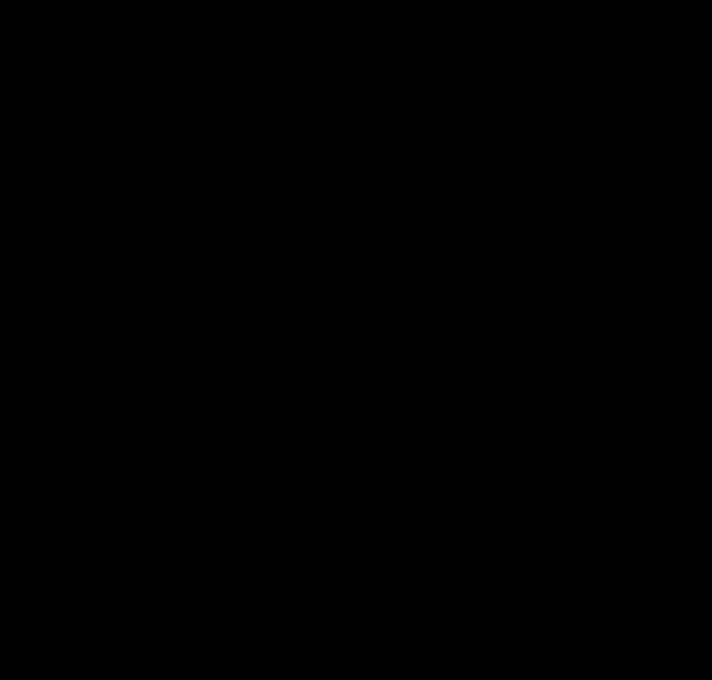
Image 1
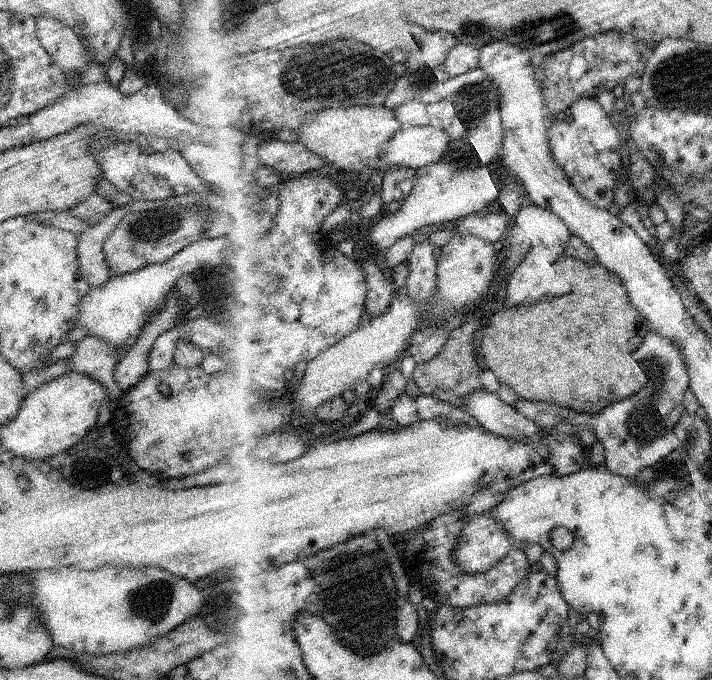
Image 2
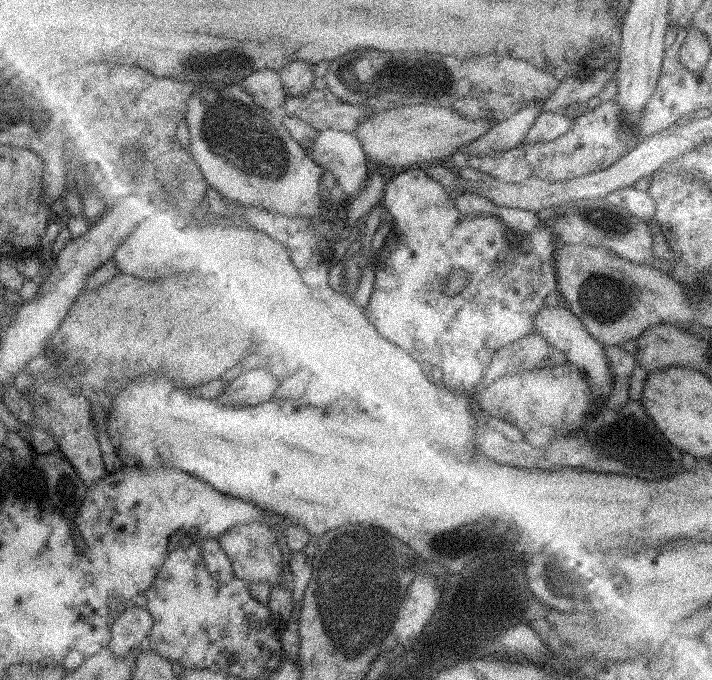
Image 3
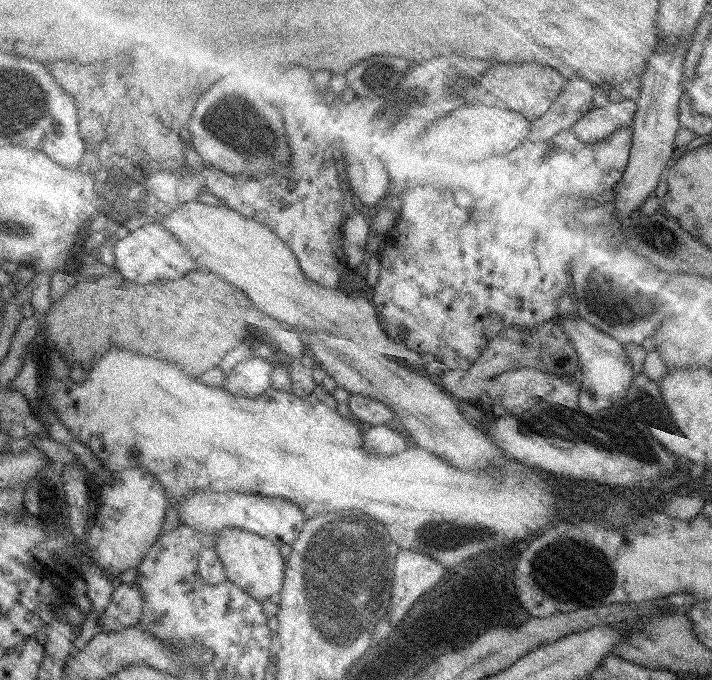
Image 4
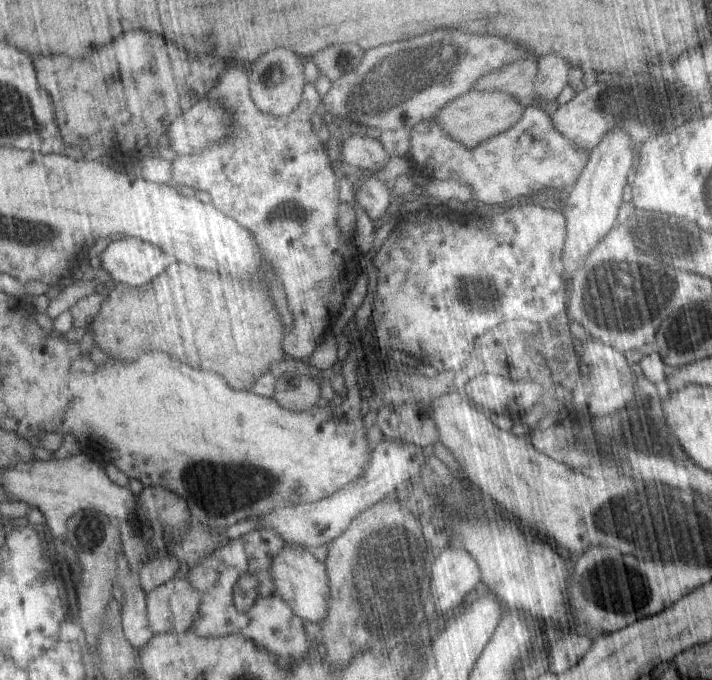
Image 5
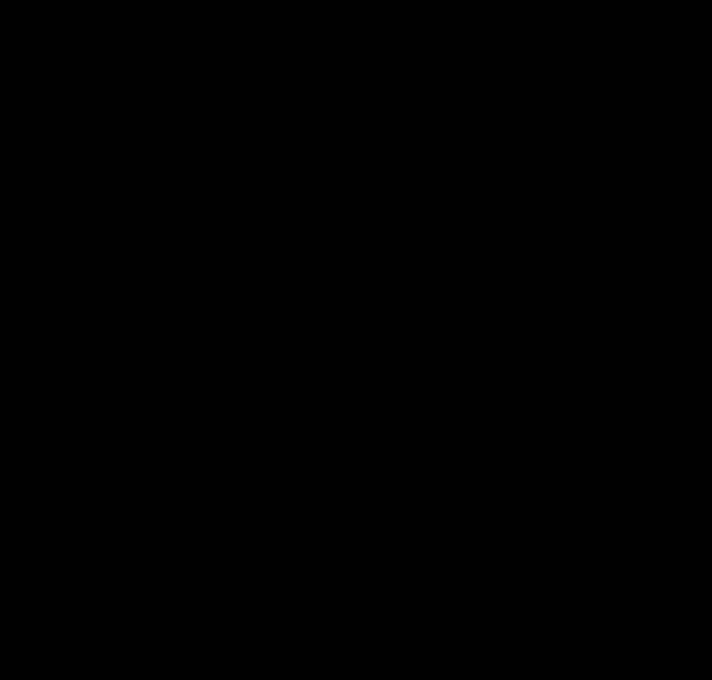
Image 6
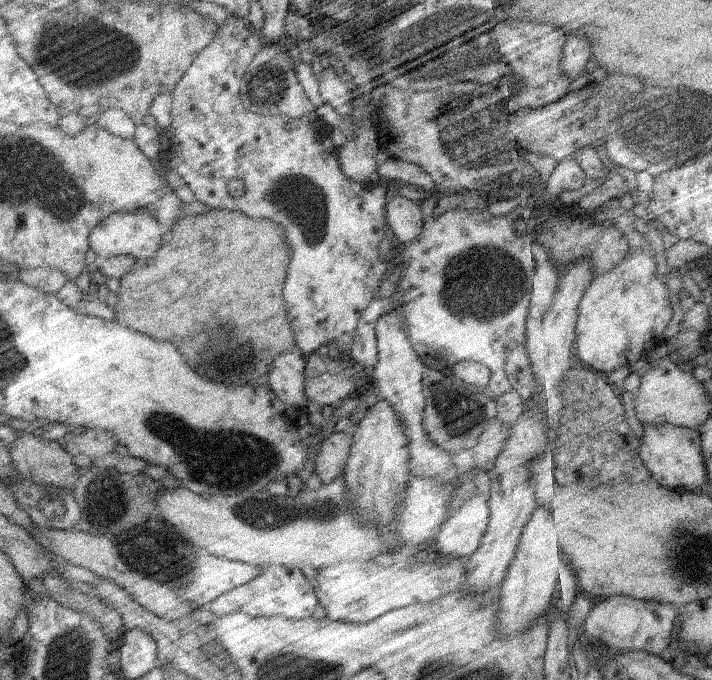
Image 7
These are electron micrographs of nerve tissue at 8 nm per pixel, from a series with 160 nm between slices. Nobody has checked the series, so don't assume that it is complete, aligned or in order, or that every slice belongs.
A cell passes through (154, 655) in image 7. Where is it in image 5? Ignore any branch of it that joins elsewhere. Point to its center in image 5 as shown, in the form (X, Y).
(135, 626)

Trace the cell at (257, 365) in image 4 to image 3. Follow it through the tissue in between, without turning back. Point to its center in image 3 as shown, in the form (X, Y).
(257, 386)

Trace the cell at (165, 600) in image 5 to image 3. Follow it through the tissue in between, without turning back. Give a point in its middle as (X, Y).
(130, 630)

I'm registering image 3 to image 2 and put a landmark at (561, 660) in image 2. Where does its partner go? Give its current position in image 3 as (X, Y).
(151, 648)

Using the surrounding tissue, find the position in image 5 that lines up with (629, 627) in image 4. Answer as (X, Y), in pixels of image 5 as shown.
(659, 638)

